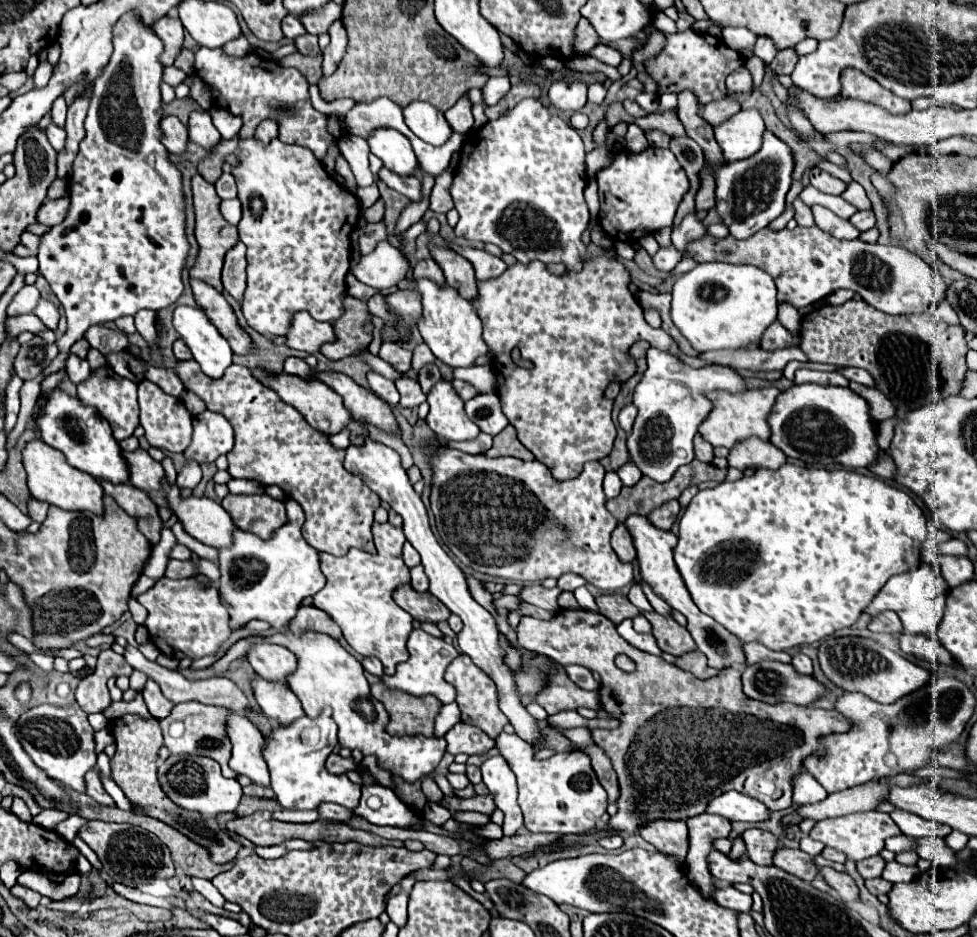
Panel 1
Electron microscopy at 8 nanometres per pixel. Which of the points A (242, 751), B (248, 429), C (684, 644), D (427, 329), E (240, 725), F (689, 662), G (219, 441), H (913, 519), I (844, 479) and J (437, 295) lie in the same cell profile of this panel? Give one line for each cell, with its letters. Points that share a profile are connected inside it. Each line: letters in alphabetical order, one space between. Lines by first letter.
A E
B
C
D J
F
G
H I

